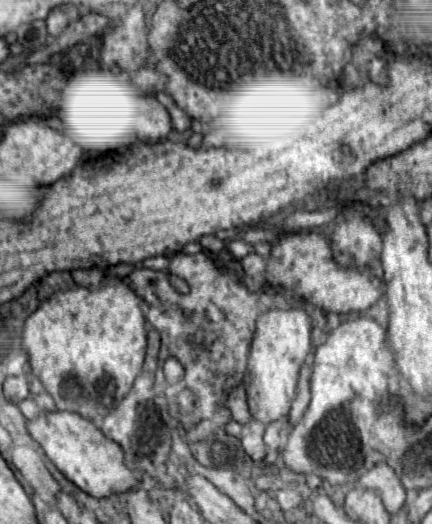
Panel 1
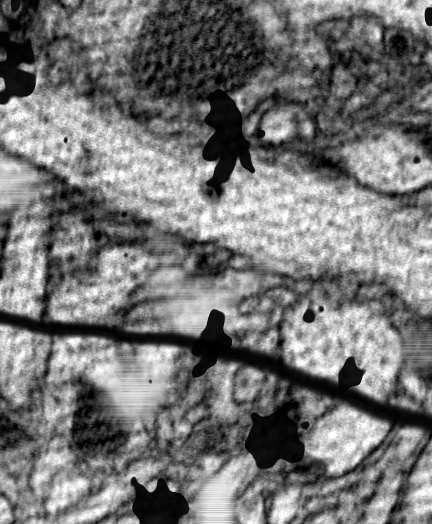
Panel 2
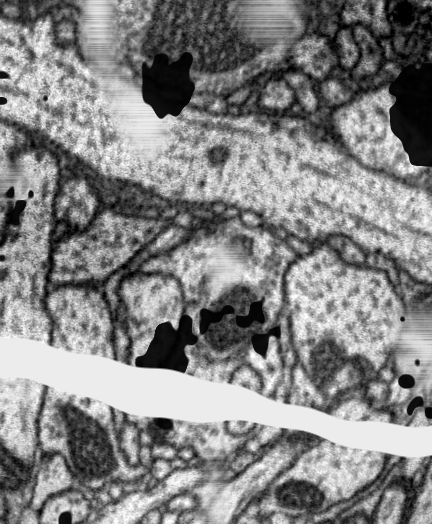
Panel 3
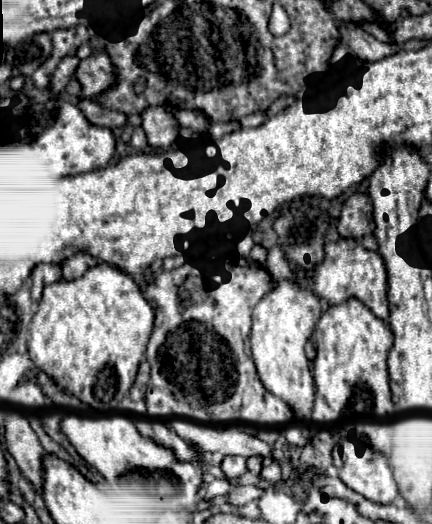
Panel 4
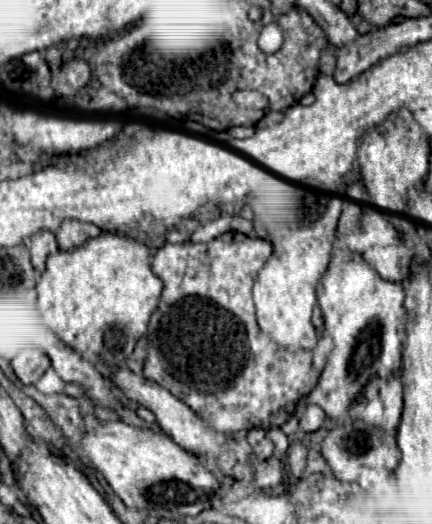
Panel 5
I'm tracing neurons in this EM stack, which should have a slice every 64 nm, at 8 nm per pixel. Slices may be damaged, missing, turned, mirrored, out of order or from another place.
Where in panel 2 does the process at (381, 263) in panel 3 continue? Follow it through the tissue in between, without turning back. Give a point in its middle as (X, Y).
(375, 291)

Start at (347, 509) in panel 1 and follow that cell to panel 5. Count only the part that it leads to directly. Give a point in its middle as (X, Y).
(356, 454)

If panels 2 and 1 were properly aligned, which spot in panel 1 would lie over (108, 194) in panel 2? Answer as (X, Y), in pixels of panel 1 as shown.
(321, 183)

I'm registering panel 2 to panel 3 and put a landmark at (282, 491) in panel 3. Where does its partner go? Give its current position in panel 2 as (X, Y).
(285, 468)

